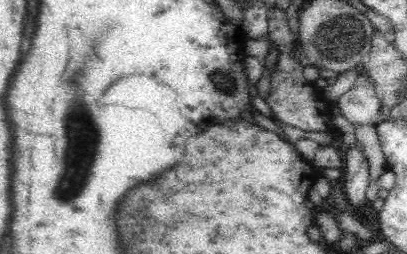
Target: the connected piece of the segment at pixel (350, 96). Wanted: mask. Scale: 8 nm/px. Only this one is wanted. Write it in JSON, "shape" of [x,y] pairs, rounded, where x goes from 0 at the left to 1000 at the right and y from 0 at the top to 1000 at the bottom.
{"shape":[[[907,319],[872,327],[865,350],[840,370],[818,417],[830,425],[835,453],[867,500],[919,496],[934,472],[931,398],[921,374],[919,327]]]}

